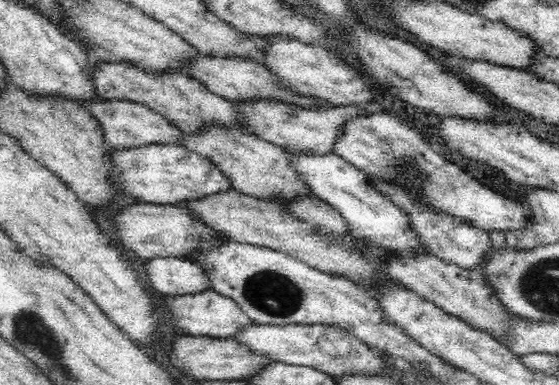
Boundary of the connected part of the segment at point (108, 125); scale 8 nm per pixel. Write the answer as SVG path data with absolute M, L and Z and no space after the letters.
M115 99L91 101L90 103L83 103L82 106L101 123L105 140L107 140L106 144L117 151L145 145L183 145L184 136L187 135L175 127L175 124L165 119L163 115L138 102Z

